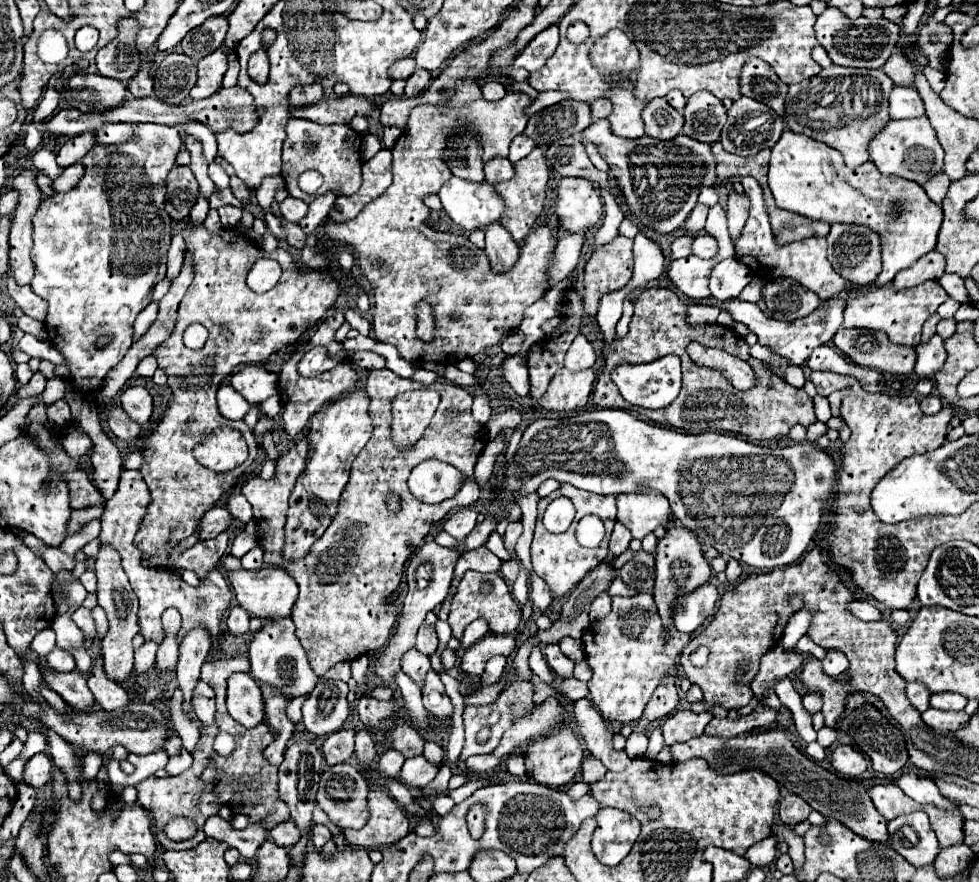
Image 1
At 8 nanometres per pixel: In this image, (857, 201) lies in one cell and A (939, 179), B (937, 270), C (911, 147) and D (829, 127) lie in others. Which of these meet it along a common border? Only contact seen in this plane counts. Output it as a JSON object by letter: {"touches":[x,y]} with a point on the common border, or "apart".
{"A":{"touches":[928,196]},"B":{"touches":[912,264]},"C":{"touches":[893,175]},"D":{"touches":[827,146]}}

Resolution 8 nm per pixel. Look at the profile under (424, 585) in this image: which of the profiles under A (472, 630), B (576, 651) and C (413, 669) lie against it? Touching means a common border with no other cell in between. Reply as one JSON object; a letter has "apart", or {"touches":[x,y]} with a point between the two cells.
{"A":"apart","B":"apart","C":{"touches":[403,655]}}

